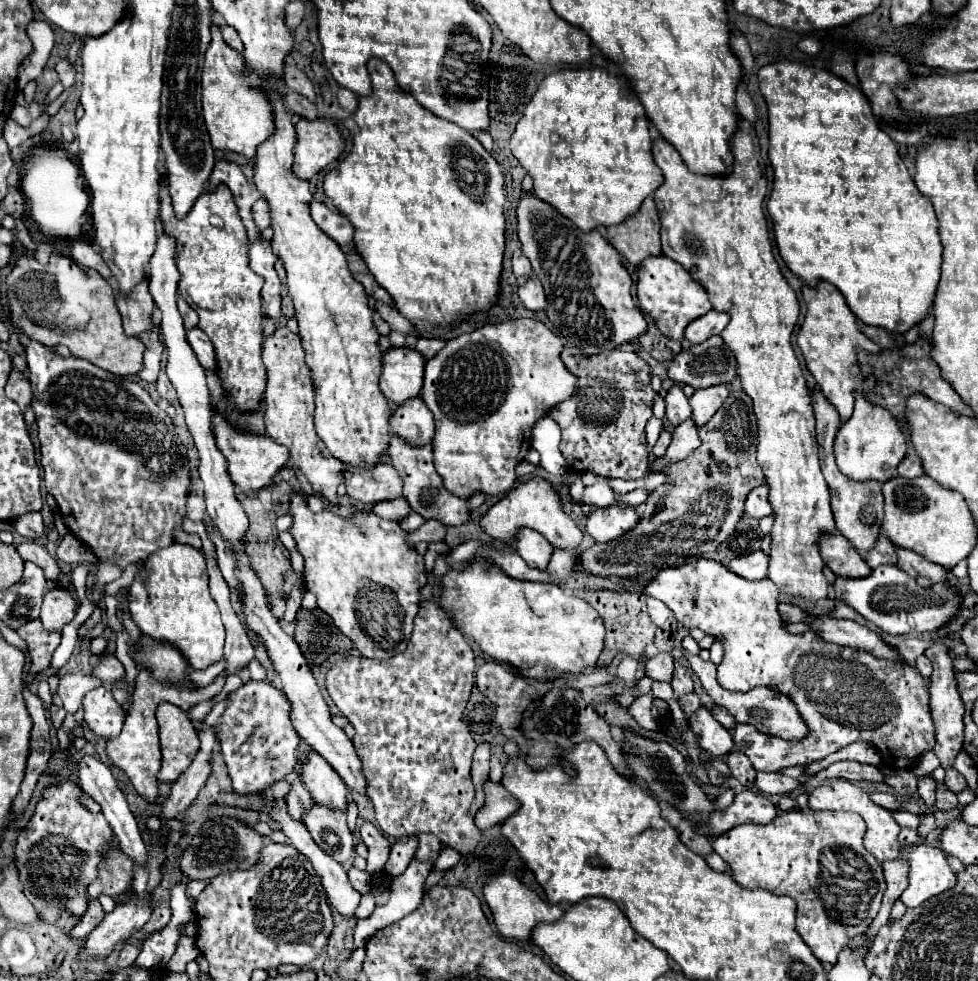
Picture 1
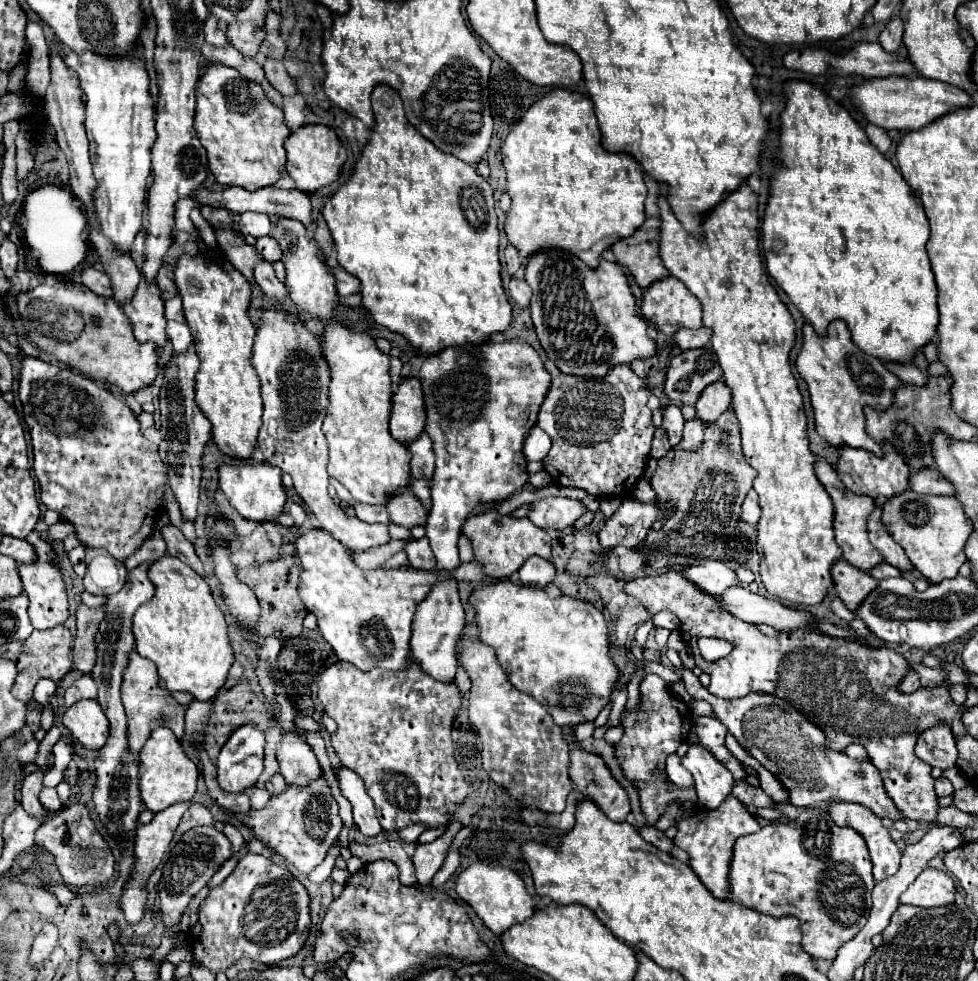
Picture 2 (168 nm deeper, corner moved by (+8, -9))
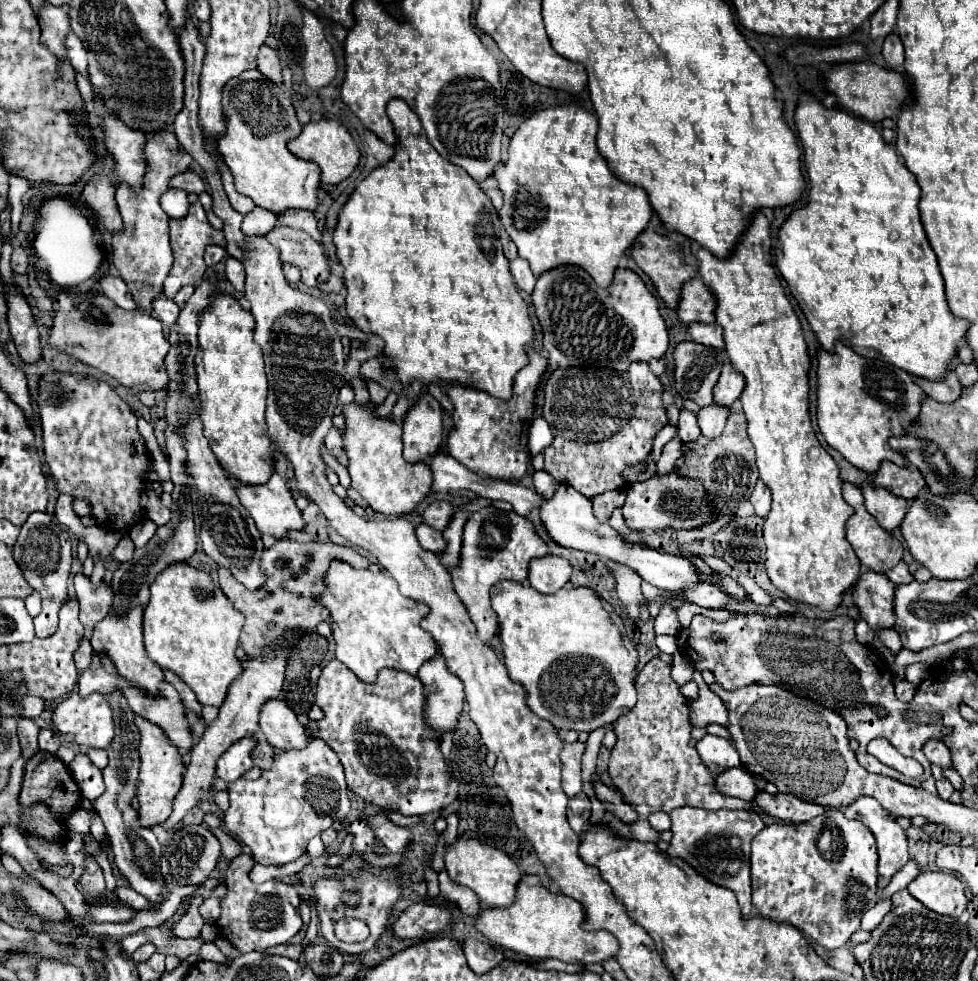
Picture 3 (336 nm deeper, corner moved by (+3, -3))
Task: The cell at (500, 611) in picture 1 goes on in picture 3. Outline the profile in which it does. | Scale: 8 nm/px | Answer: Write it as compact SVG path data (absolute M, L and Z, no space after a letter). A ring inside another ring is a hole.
M555 555L533 559L529 567L531 585L501 581L491 589L491 605L499 615L499 639L503 645L509 677L527 689L527 705L531 705L531 711L535 711L535 715L543 717L545 721L551 721L551 725L557 729L591 733L599 727L615 723L623 713L635 707L637 691L633 673L637 669L639 655L611 605L597 597L595 591L587 587L561 589L569 583L569 577L571 563L567 559Z

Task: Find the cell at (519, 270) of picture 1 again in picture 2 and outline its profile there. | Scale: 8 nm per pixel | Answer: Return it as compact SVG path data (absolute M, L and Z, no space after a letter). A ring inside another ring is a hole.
M508 245L504 257L506 257L506 271L508 271L508 275L512 277L512 275L520 269L520 255L518 255L518 249L516 249L514 245Z

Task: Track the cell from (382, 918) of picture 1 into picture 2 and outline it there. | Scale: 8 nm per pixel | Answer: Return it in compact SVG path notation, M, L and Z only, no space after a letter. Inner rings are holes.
M452 821L452 823L448 823L446 831L436 841L426 843L426 845L416 845L412 861L414 861L414 869L416 869L416 879L420 885L430 885L434 873L442 867L442 863L448 855L448 849L460 829L462 829L462 823Z

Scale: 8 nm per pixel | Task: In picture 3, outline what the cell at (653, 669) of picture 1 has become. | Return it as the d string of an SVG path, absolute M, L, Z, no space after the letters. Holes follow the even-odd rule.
M651 659L637 675L637 705L613 723L617 743L611 749L609 777L623 799L647 819L655 811L671 813L677 807L721 809L723 795L715 789L715 777L703 765L697 749L689 745L689 701L671 679L671 665Z

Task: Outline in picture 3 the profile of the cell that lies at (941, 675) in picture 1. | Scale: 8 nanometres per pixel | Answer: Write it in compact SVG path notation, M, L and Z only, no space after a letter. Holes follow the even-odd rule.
M933 739L933 741L927 741L927 745L923 747L923 753L925 757L929 759L931 765L939 765L939 767L951 767L951 753L947 751L947 747Z

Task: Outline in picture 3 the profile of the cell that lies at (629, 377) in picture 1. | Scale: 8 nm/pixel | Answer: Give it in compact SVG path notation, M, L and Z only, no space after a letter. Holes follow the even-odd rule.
M631 363L627 371L611 371L599 367L571 367L557 369L545 383L545 405L543 419L549 423L553 433L553 443L543 451L545 471L553 475L559 483L571 485L585 497L595 497L605 491L621 489L623 469L645 459L651 453L655 435L669 423L667 411L661 403L663 385L651 373L647 363Z

